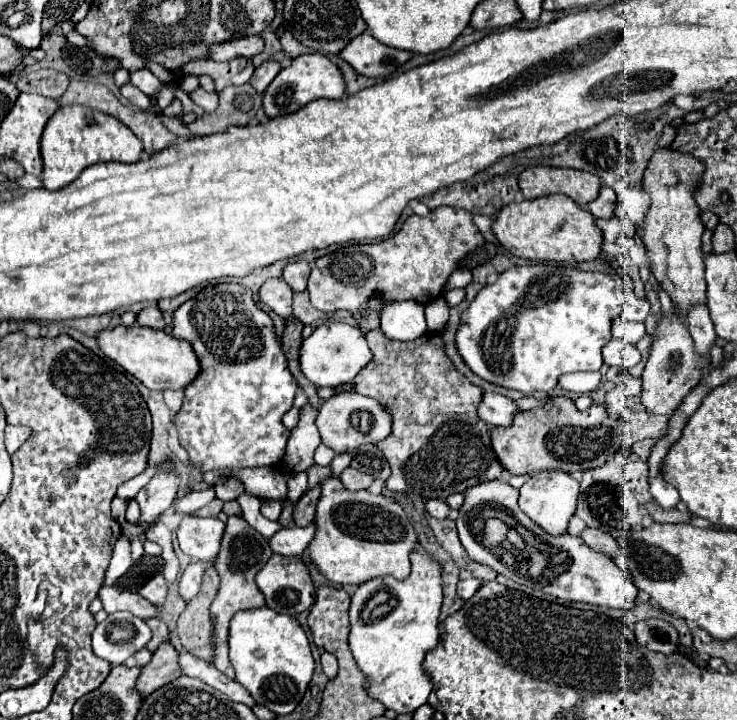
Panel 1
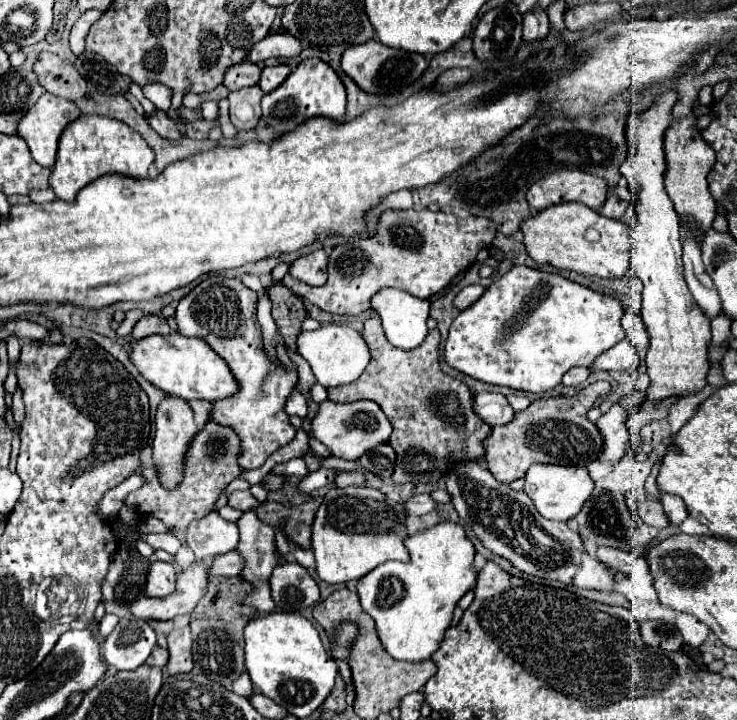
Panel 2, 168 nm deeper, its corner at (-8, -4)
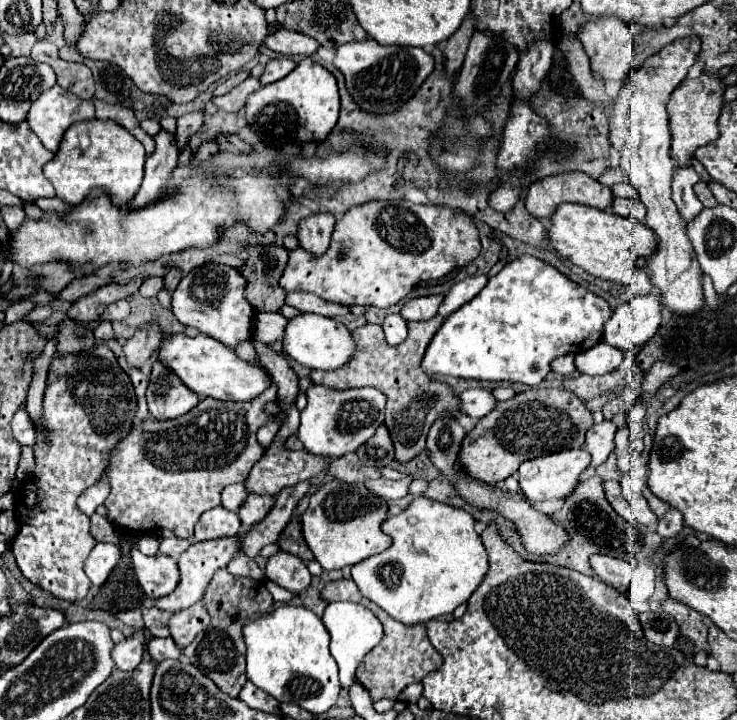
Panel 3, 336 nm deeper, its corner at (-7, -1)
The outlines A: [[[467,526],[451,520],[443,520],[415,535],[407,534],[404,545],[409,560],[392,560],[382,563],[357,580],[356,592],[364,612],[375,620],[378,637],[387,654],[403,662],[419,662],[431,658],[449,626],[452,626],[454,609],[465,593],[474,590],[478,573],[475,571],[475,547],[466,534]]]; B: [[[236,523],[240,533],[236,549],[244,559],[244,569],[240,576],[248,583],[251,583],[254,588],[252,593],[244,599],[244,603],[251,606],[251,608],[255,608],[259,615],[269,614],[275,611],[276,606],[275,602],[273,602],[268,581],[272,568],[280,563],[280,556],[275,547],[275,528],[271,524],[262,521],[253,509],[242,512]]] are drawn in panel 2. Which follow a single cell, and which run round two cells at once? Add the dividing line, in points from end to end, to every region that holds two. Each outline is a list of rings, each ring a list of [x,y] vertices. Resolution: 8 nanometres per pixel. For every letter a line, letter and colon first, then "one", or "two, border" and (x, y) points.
A: one
B: one

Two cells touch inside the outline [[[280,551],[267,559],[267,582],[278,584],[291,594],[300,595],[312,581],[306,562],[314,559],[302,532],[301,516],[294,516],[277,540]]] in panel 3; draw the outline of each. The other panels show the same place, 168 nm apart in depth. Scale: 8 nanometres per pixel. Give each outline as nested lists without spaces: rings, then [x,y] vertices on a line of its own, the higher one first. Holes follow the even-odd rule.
[[[298,514],[290,519],[290,522],[284,527],[277,543],[280,550],[294,554],[294,556],[298,556],[305,562],[314,559],[310,547],[304,540],[301,516],[298,516]]]
[[[283,550],[268,558],[265,568],[267,582],[278,584],[296,596],[306,590],[312,581],[306,562]]]

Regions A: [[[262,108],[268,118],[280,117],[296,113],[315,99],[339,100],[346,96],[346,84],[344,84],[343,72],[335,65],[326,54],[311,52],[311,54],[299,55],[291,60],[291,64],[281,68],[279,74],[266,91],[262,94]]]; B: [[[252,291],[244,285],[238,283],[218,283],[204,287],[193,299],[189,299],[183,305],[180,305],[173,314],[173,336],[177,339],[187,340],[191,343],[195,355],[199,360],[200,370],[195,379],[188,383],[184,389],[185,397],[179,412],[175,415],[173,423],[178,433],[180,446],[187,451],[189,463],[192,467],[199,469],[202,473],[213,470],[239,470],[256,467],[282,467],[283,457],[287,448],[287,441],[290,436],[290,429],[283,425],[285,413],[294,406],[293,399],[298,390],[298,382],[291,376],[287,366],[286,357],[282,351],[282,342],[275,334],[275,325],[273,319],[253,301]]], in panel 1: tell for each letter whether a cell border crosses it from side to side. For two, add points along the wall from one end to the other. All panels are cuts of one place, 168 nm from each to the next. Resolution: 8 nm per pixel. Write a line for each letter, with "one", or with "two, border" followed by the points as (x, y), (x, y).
A: one
B: one

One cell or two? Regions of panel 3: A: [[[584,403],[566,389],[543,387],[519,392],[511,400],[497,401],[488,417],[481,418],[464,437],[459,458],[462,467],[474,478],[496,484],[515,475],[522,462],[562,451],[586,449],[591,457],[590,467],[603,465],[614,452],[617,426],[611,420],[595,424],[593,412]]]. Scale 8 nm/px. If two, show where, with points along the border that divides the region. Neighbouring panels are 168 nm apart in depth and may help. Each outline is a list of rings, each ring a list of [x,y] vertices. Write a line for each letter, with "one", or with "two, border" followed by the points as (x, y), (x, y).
A: two, border (594, 423), (585, 432), (585, 448)

